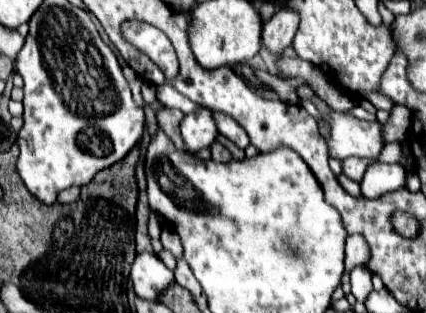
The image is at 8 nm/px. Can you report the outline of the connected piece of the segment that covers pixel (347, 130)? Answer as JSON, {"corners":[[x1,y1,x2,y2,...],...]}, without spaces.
{"corners":[[301,99,301,107,311,113,315,117,315,121,325,121,329,125,329,135,325,137,325,143,327,143,327,149,329,149,329,157,333,159,347,159,351,155,355,157,377,157,383,149,383,137,381,137,381,123,375,121,375,123,369,123,369,121,361,121,361,119,355,119,351,117,349,113,335,113,331,111,329,115,323,115,313,101,309,99]]}

